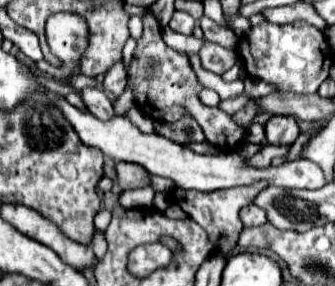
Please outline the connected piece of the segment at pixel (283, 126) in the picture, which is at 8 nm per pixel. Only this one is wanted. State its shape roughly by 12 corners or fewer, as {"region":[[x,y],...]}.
{"region":[[271,116],[265,140],[291,146],[301,130],[293,116]]}

